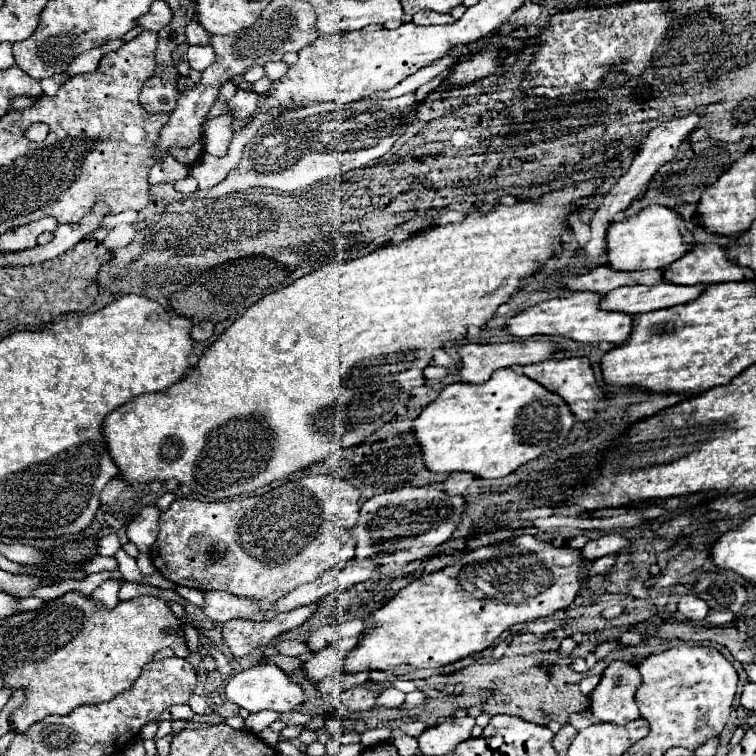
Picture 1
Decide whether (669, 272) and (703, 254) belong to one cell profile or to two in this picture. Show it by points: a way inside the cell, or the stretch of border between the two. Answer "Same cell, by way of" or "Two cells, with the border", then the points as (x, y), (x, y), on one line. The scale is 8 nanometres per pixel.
Same cell, by way of (691, 277)

